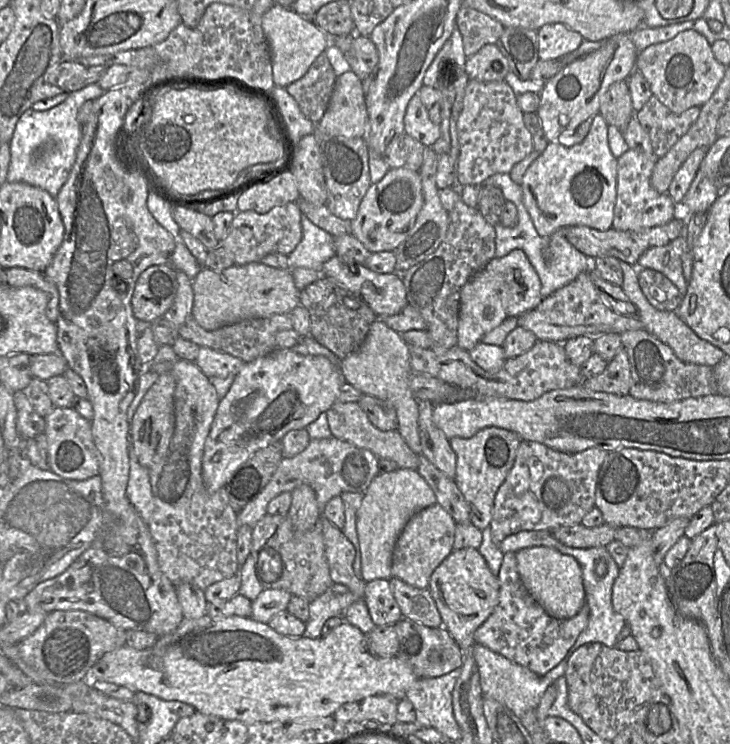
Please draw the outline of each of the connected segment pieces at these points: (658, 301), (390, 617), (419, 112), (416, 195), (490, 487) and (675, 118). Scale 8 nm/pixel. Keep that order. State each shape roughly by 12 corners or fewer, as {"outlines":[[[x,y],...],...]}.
{"outlines":[[[640,269],[638,282],[654,308],[677,313],[683,297],[666,276]],[[389,579],[367,582],[363,600],[376,626],[402,619]],[[417,93],[406,109],[404,133],[424,147],[441,137]],[[391,168],[371,184],[354,235],[393,252],[422,205],[419,171]],[[484,428],[449,439],[470,523],[490,524],[514,464],[516,433]],[[652,97],[634,118],[648,132],[653,153],[664,156],[700,114],[675,114]]]}

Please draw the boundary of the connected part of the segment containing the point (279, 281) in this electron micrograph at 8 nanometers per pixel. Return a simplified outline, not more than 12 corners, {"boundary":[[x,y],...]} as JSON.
{"boundary":[[260,262],[192,281],[192,317],[208,331],[288,314],[291,270]]}

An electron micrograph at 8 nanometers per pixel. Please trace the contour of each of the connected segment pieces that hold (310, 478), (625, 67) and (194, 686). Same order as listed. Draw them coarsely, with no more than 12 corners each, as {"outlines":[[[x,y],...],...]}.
{"outlines":[[[336,437],[311,439],[280,461],[238,512],[253,527],[267,506],[300,485],[320,508],[365,493],[379,474],[371,451]],[[629,34],[568,63],[539,93],[547,140],[599,114],[635,70]],[[183,619],[87,672],[246,724],[323,718],[418,677],[344,621],[291,638]]]}

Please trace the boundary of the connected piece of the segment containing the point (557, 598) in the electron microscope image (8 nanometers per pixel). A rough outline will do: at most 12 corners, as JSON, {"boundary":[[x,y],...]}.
{"boundary":[[544,546],[515,556],[523,585],[548,615],[585,604],[575,558]]}

